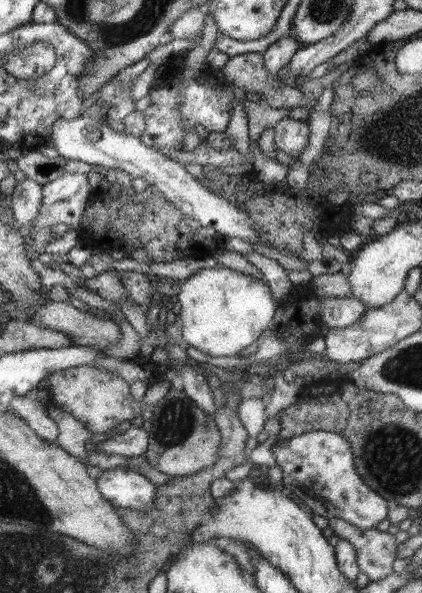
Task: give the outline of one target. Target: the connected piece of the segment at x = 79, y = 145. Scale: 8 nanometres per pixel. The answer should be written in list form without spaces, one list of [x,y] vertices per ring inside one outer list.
[[[84,114],[78,119],[58,119],[54,121],[47,140],[52,140],[54,147],[64,159],[103,165],[105,168],[118,168],[132,177],[144,178],[147,185],[153,185],[180,212],[197,219],[203,226],[212,226],[218,233],[228,237],[240,237],[246,241],[260,243],[262,233],[256,229],[255,221],[244,211],[236,209],[226,199],[216,196],[194,178],[184,164],[170,159],[162,151],[147,146],[139,138],[116,132],[100,118],[91,118]]]

